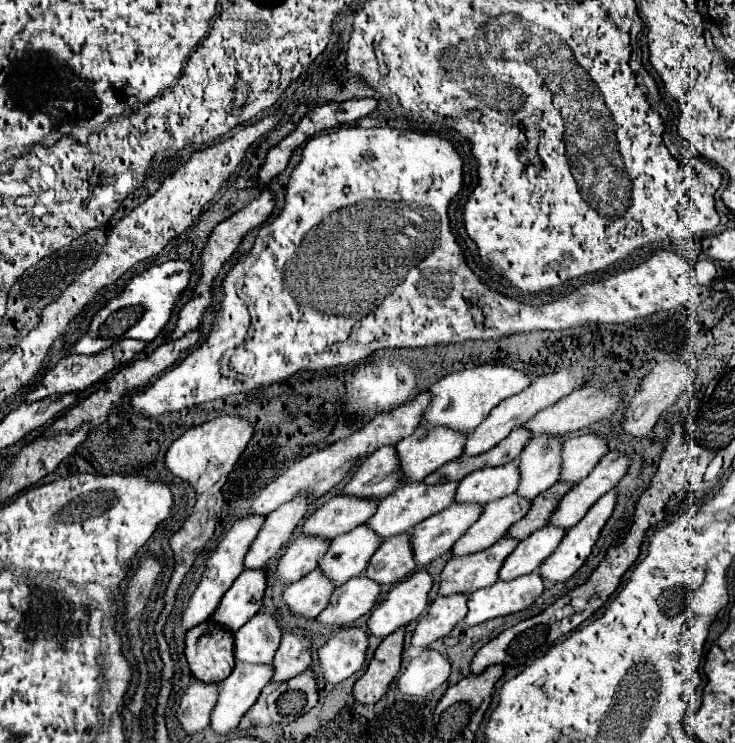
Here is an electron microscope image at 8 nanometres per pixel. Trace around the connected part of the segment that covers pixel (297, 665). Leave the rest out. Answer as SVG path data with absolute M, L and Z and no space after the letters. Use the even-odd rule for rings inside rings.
M284 634L280 648L274 654L274 674L270 682L288 682L290 678L302 674L312 662L310 640L298 634Z

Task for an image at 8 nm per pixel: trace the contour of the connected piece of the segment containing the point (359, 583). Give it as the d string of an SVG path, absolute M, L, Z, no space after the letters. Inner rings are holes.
M356 576L334 590L328 606L316 620L326 626L346 626L360 618L362 614L368 614L380 594L380 584L372 584L366 576Z

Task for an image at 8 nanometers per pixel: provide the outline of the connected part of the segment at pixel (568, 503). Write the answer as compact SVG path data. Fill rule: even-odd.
M620 452L604 454L590 476L586 476L580 484L574 484L558 502L552 516L548 518L548 526L568 530L572 524L576 524L588 512L594 500L598 500L600 496L604 496L604 492L612 490L618 484L618 480L626 474L628 464L630 460Z

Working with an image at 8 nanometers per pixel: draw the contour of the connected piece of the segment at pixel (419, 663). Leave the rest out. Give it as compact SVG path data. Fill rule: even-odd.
M424 650L418 658L410 660L402 676L396 678L396 688L402 694L424 698L436 690L450 676L450 662L436 650Z

